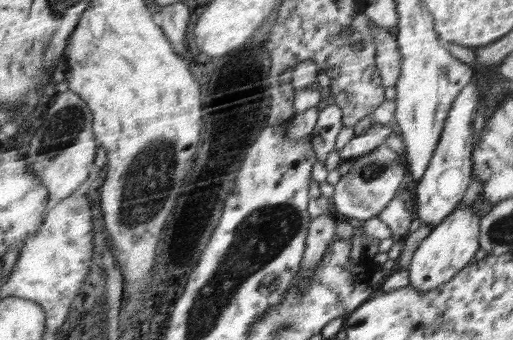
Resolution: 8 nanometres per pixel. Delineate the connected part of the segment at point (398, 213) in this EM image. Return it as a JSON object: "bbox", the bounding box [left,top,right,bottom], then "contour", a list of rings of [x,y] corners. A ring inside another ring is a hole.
{"bbox":[377,190,412,239],"contour":[[[403,190],[398,192],[397,198],[377,216],[390,227],[394,239],[398,239],[401,234],[408,234],[408,226],[412,222],[412,206],[412,194]]]}

